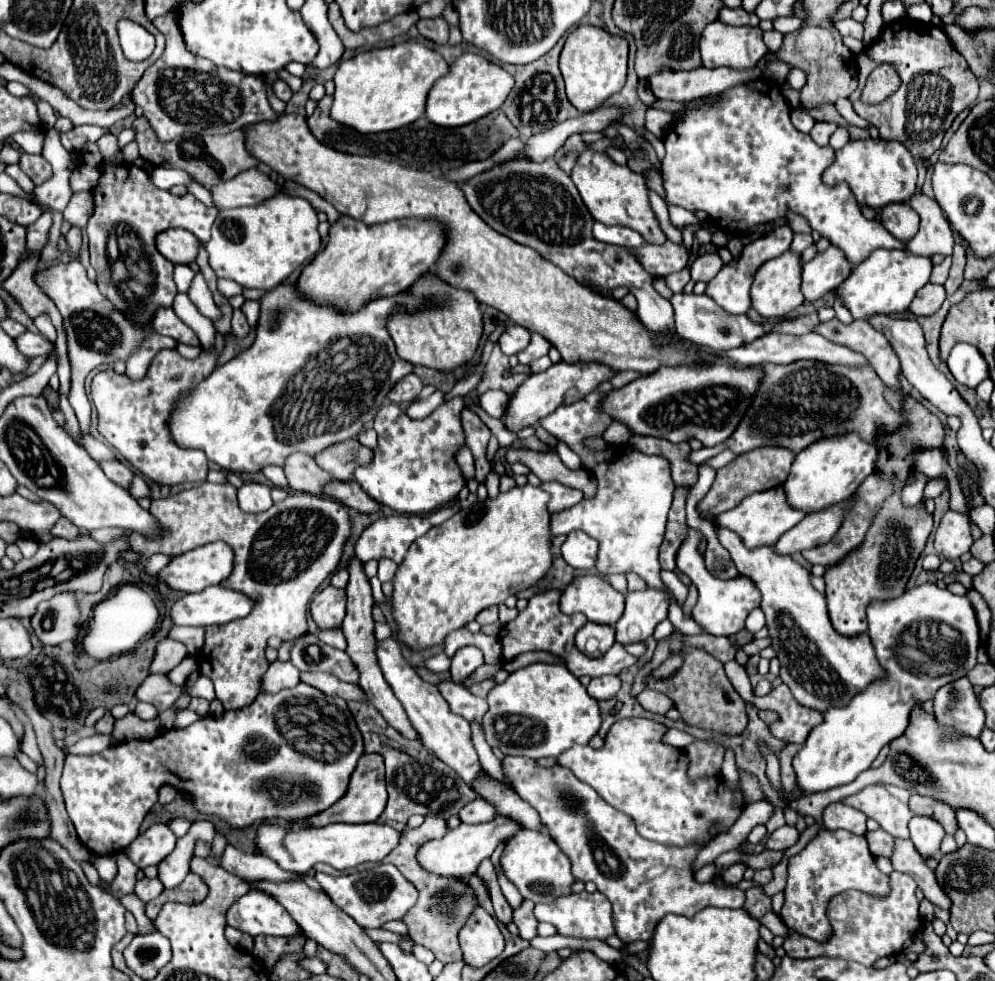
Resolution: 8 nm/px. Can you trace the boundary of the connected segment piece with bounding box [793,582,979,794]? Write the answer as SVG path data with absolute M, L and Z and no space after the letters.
M925 582L911 590L905 590L899 598L891 600L873 600L867 606L869 620L869 638L875 646L879 664L887 670L889 678L873 682L863 694L853 698L849 706L829 708L825 710L825 722L813 728L813 734L805 740L803 748L793 758L793 770L797 776L797 786L805 794L825 792L835 786L843 786L853 782L863 770L871 768L871 762L877 758L879 750L897 738L909 724L909 712L917 700L925 702L935 696L935 692L965 676L977 664L977 648L979 648L979 626L975 612L965 596L955 596L949 590L939 588L937 584Z

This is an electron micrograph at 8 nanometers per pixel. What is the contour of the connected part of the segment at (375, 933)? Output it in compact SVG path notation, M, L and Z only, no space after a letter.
M383 928L369 929L365 930L365 932L374 942L393 942L393 944L403 942L401 934L393 934L393 932L383 930Z

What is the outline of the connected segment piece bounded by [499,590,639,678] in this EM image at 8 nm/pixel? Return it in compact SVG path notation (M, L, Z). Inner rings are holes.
M545 590L541 594L535 594L533 598L529 598L527 608L523 612L519 612L519 616L513 622L503 626L503 630L499 634L499 640L501 640L501 646L503 646L503 658L505 660L513 660L515 656L519 656L523 652L529 652L529 650L547 650L555 656L565 658L567 668L577 678L583 676L583 674L587 674L591 678L605 676L605 674L615 674L617 676L621 670L631 668L639 660L637 656L629 654L621 644L615 644L607 654L603 654L601 658L595 658L595 660L581 654L575 646L575 634L588 620L583 614L573 614L573 616L563 614L561 608L559 608L559 598L561 598L561 590Z

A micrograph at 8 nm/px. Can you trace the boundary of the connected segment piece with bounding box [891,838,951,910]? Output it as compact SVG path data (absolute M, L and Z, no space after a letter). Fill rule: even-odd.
M895 838L895 848L893 848L893 854L891 854L891 862L893 862L893 868L897 872L909 874L917 882L917 886L921 888L921 892L925 894L927 900L931 900L935 906L939 906L943 910L951 910L951 900L947 898L947 894L937 884L935 872L931 872L927 868L927 864L921 856L917 856L917 850L915 850L911 840Z

